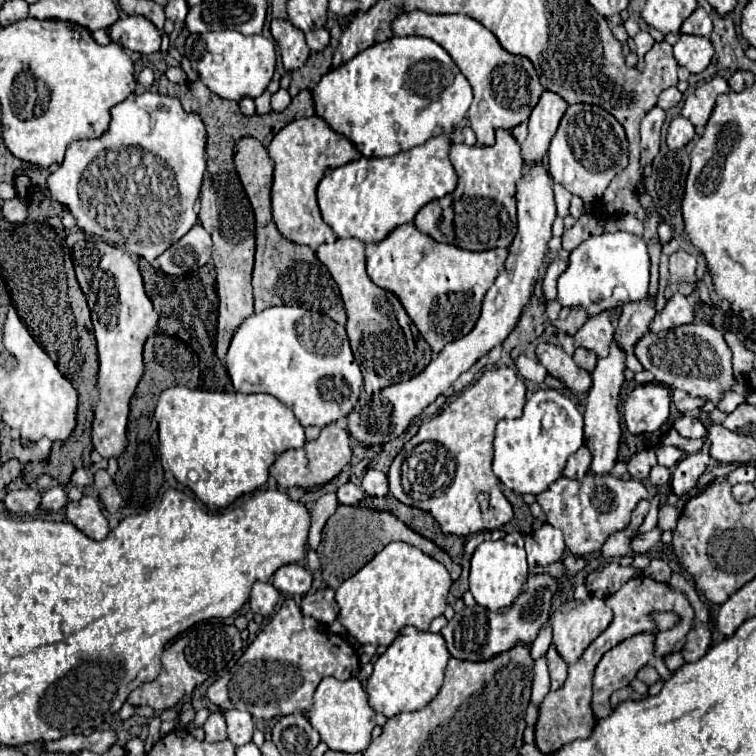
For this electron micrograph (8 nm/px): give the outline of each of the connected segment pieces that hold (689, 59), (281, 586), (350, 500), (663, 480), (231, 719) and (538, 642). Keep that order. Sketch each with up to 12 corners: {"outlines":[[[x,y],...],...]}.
{"outlines":[[[681,33],[673,45],[677,63],[691,73],[707,69],[713,45],[707,37]],[[287,563],[273,575],[273,585],[303,597],[313,583],[311,571]],[[353,483],[337,489],[341,505],[357,505],[363,497],[361,489]],[[655,465],[651,469],[649,481],[655,487],[667,485],[671,471],[667,467]],[[229,709],[227,737],[239,747],[251,741],[253,717]],[[551,621],[533,641],[531,655],[543,657],[551,645]]]}

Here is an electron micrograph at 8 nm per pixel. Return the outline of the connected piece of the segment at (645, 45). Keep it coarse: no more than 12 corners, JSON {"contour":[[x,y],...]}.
{"contour":[[646,30],[633,38],[639,57],[636,68],[642,71],[644,56],[655,41]]}

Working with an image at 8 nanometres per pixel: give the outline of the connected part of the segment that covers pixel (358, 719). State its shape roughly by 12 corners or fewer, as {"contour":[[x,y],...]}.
{"contour":[[323,679],[307,713],[329,749],[361,753],[375,711],[359,679]]}

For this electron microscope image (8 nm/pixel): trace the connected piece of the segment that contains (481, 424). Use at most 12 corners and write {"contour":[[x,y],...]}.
{"contour":[[485,371],[395,455],[403,505],[443,533],[503,527],[495,425],[521,417],[523,377]]}

